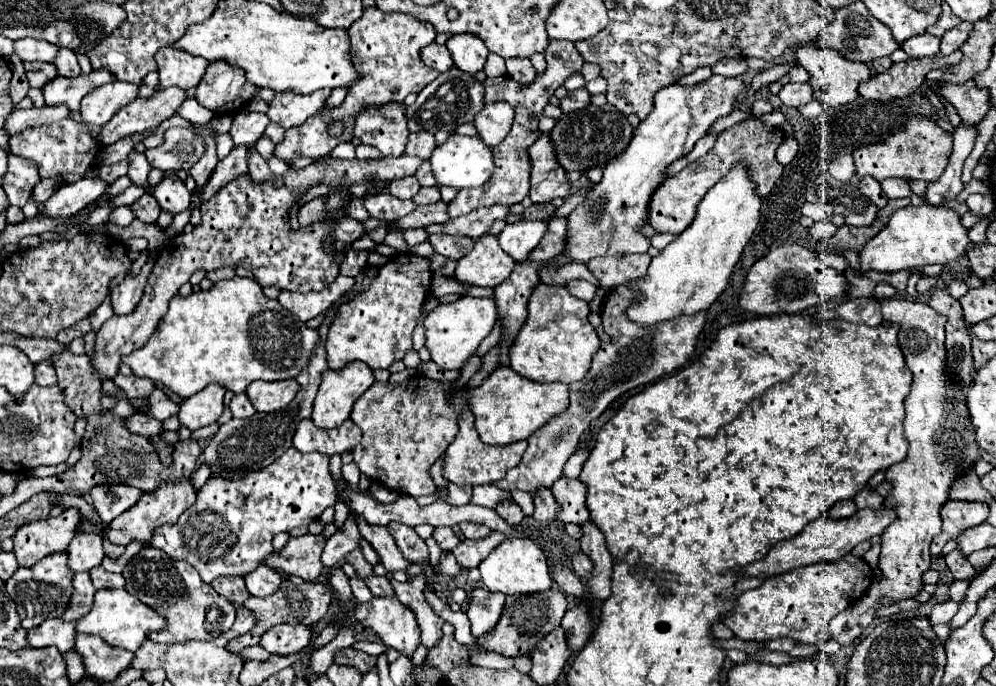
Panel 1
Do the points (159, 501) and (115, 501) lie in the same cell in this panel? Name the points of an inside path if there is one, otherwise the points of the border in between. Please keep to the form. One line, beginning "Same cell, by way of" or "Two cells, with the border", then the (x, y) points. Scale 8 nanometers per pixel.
Two cells, with the border (93, 504), (94, 508), (99, 512), (100, 518), (105, 523), (110, 523), (113, 519), (119, 518), (119, 515), (134, 507), (139, 502), (142, 494)

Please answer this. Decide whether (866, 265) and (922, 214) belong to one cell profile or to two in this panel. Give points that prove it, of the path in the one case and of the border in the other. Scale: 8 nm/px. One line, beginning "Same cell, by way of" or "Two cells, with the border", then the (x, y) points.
Same cell, by way of (868, 258), (908, 246)

